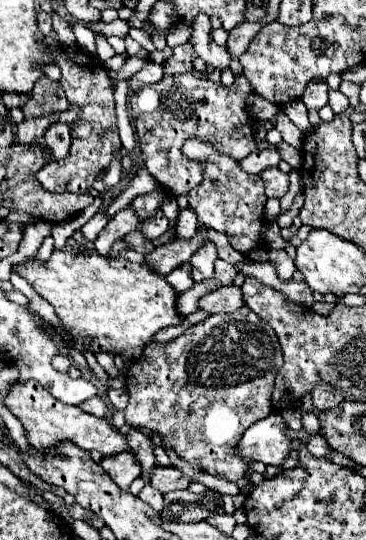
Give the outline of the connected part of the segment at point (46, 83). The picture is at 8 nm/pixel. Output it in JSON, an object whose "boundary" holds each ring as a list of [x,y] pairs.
{"boundary":[[[42,76],[34,84],[34,90],[30,92],[30,100],[22,106],[26,118],[46,116],[50,112],[58,112],[58,110],[66,110],[66,108],[68,108],[68,100],[64,96],[62,84],[46,78],[46,76]]]}

